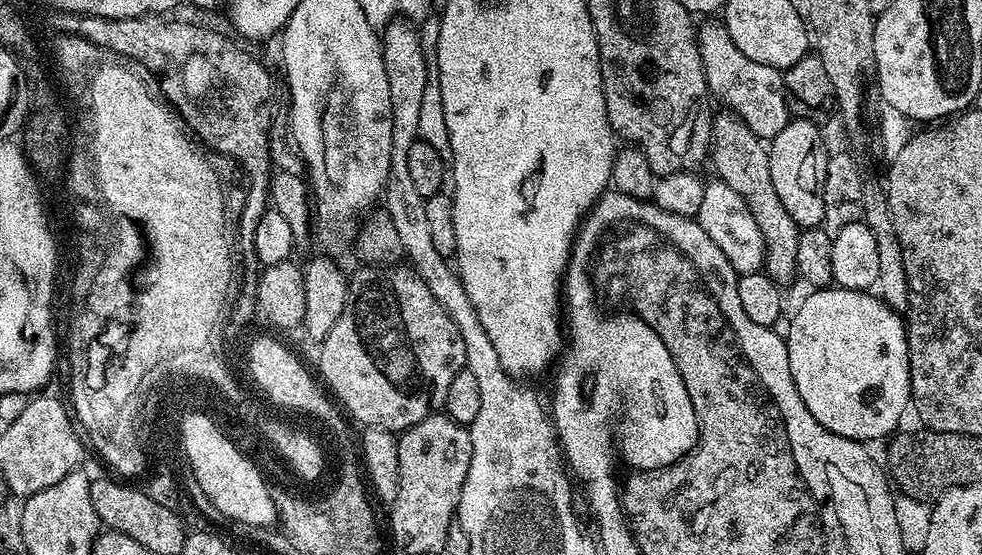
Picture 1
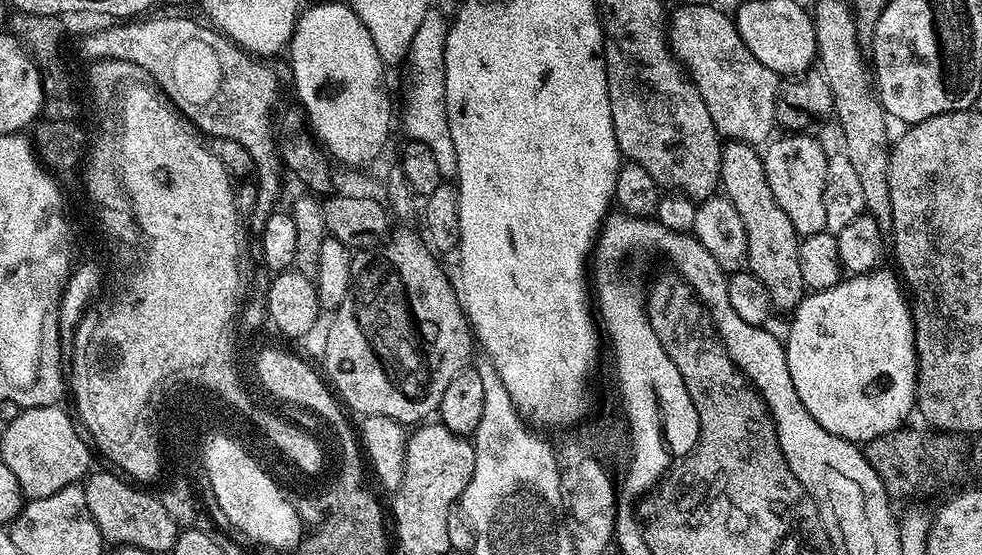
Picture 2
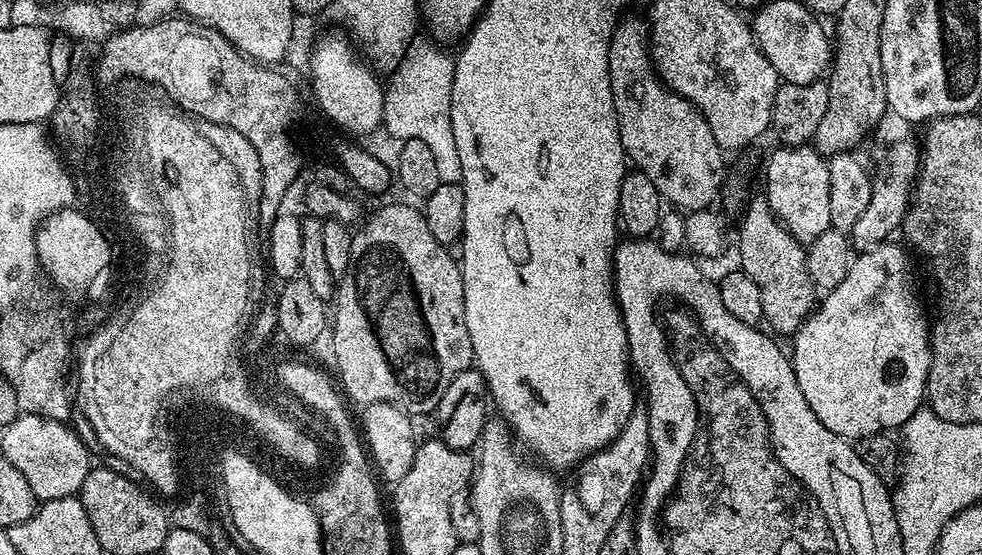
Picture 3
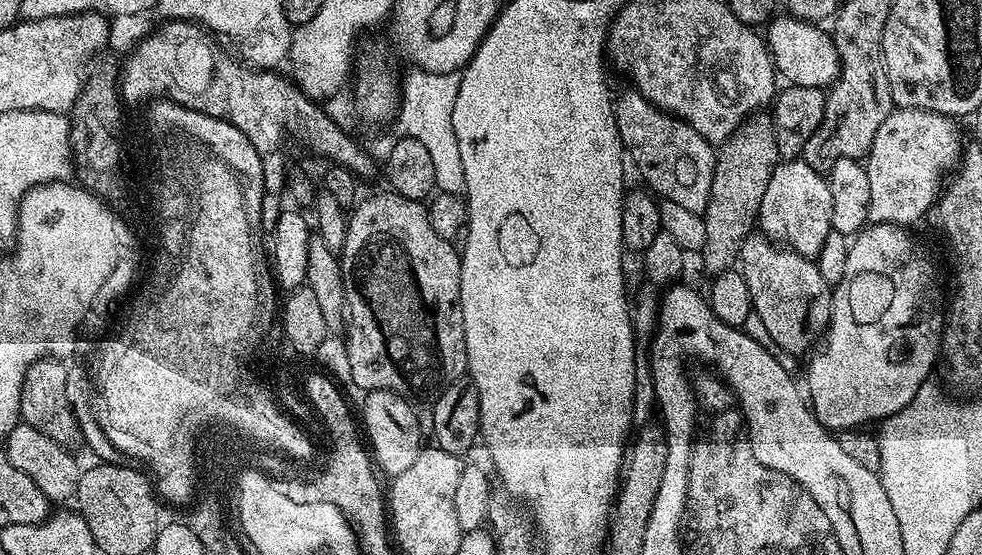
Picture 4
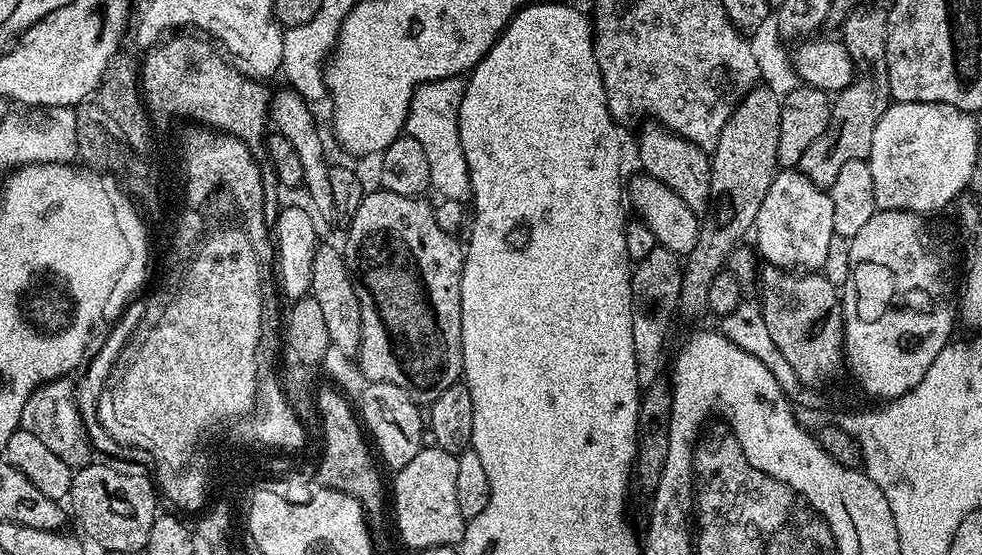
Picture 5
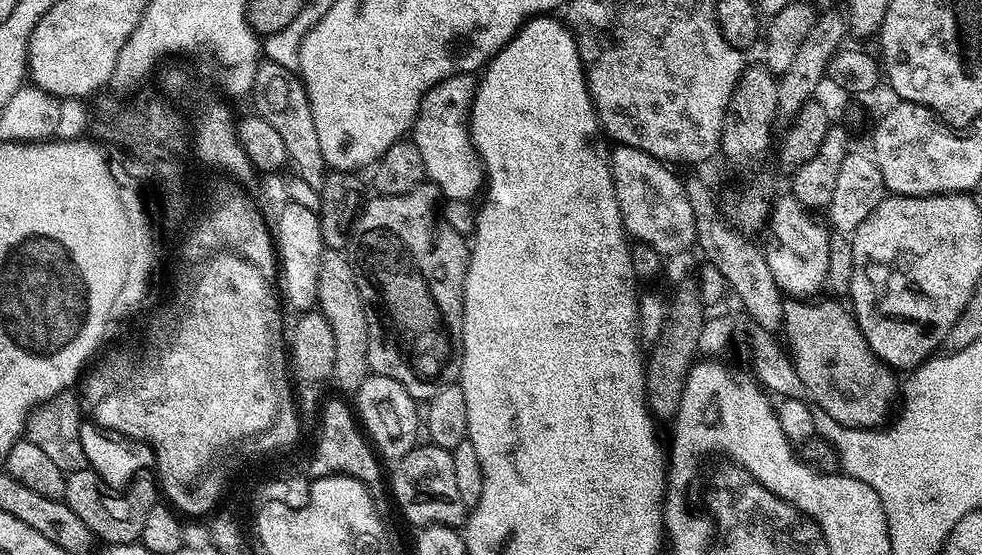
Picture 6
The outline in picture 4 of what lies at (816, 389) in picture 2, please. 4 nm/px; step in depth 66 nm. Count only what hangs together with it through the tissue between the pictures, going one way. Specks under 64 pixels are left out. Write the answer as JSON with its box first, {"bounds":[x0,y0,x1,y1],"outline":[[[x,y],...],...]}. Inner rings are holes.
{"bounds":[806,224,942,430],"outline":[[[873,224],[865,227],[851,241],[848,257],[846,258],[846,276],[841,284],[835,285],[832,294],[832,320],[828,324],[826,339],[823,341],[822,347],[819,349],[820,357],[817,358],[816,364],[812,364],[808,368],[808,392],[806,388],[806,396],[810,401],[810,407],[817,420],[829,430],[856,430],[861,426],[872,426],[877,422],[882,422],[888,416],[898,414],[900,410],[906,407],[914,398],[914,394],[918,394],[918,390],[929,379],[928,376],[932,372],[932,367],[938,364],[940,356],[940,334],[942,331],[942,312],[936,309],[936,304],[932,301],[932,296],[928,292],[924,292],[924,279],[931,274],[932,268],[928,265],[926,257],[920,253],[920,248],[916,245],[916,240],[911,236],[907,227],[898,224]]]}

